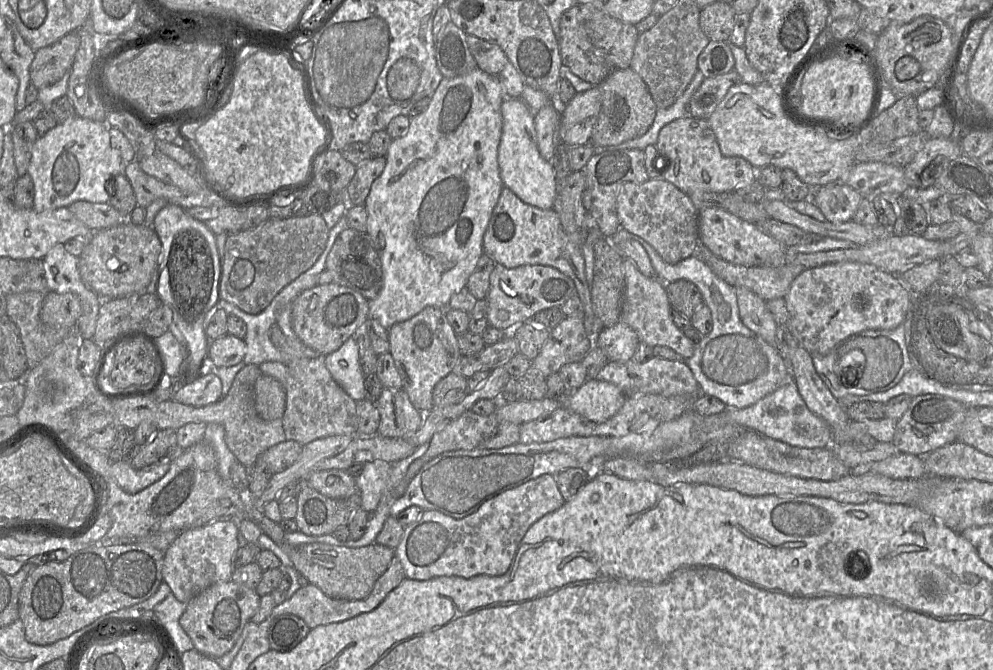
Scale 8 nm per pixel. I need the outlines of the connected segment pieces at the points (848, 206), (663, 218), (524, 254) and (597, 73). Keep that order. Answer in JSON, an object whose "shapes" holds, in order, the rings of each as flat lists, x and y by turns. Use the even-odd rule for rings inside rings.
{"shapes":[[[830,183,812,190,810,200,829,222,853,219,863,197,843,183]],[[663,179,644,183,626,182,617,195,617,215,627,232,641,237,669,263,676,264,695,253,699,244,699,210,690,197]],[[504,186,484,234,483,250,497,264,508,269,522,265,545,265,556,268,570,277,583,304,586,333,595,341,604,326,592,304,591,286,585,275,582,247,570,240,562,228,559,215,553,208,543,210,526,204]],[[576,4,560,18,562,64,582,80,599,86,613,71,630,67,639,35,633,24,621,22,593,6]]]}

